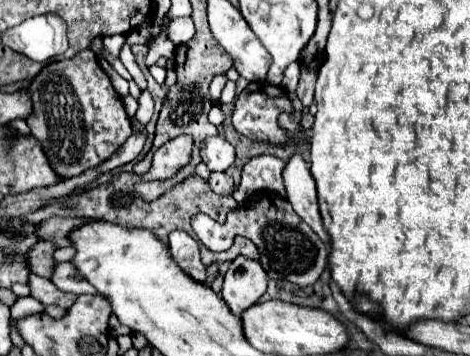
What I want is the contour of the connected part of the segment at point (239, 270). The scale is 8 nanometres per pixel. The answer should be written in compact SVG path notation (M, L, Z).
M235 258L223 280L225 282L221 298L235 316L243 314L245 308L257 304L267 290L265 270L261 268L259 262L247 258Z

